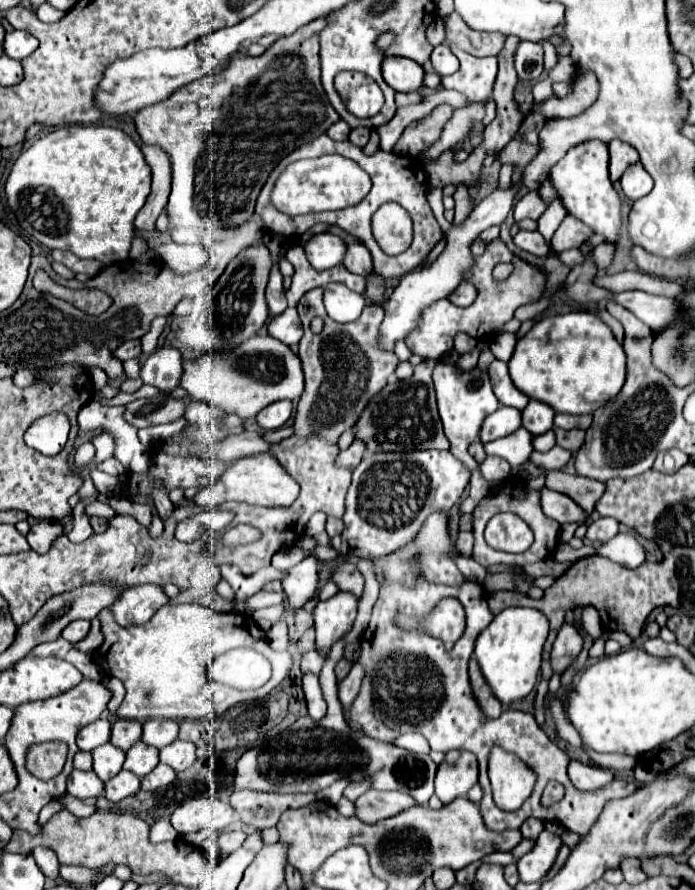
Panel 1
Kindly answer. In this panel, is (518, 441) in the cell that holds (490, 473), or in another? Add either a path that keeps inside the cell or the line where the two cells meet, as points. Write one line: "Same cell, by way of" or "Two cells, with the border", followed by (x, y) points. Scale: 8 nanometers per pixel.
Two cells, with the border (487, 456), (496, 456), (505, 459), (511, 465), (512, 469)

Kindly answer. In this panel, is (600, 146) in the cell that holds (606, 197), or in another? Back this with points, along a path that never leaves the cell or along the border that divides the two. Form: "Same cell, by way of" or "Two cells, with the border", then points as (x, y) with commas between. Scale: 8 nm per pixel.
Same cell, by way of (595, 172)

